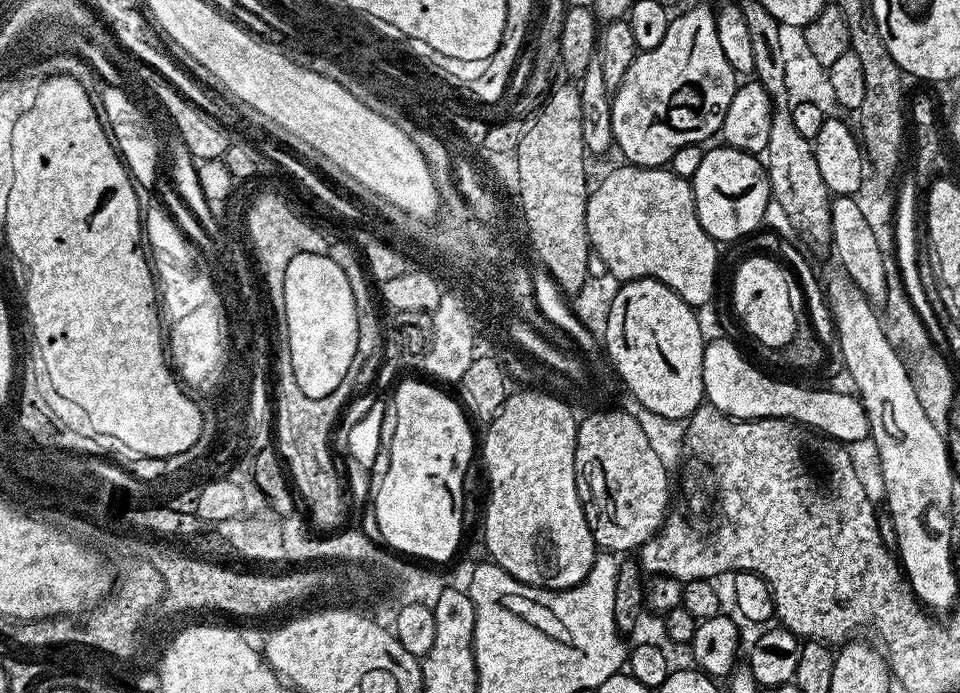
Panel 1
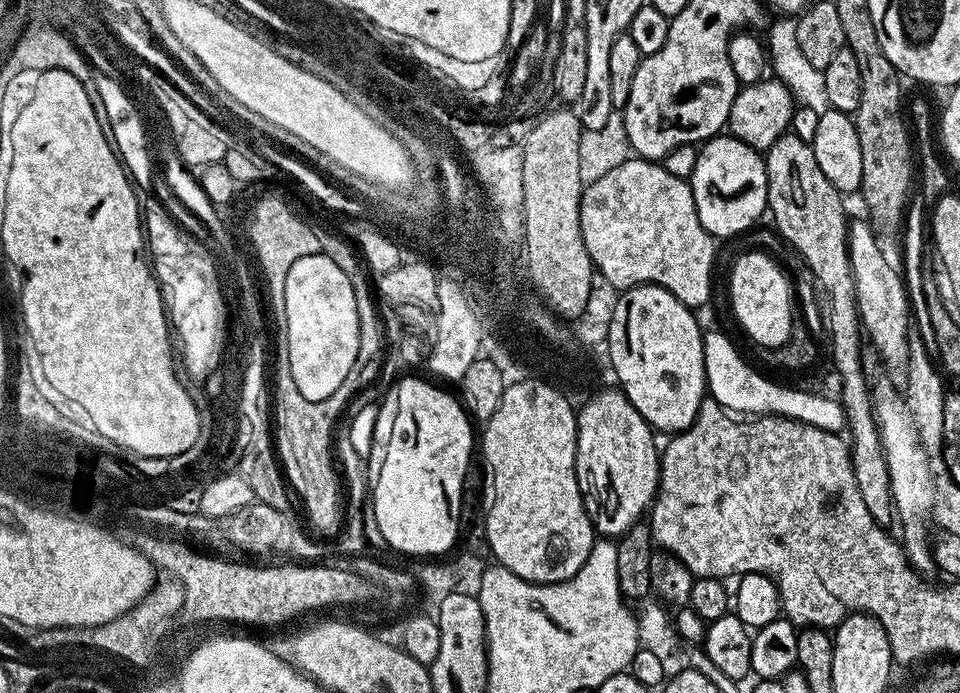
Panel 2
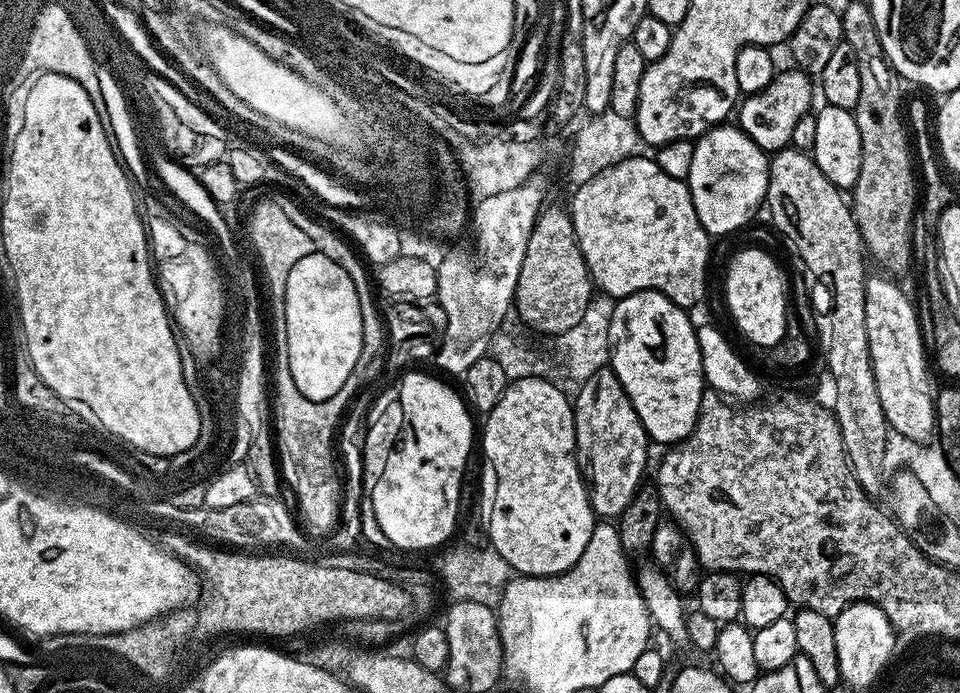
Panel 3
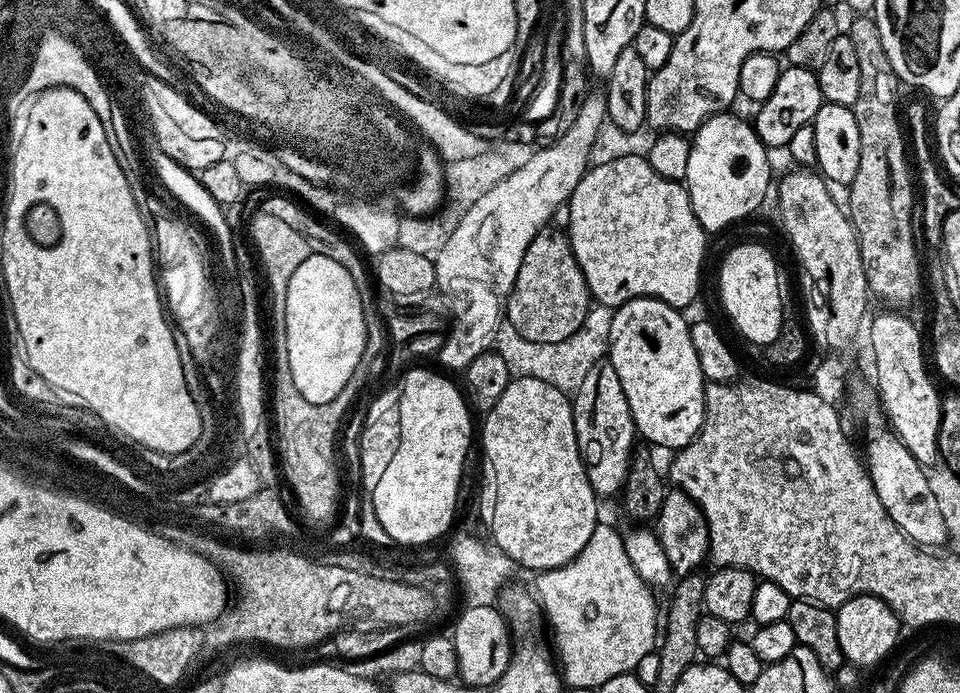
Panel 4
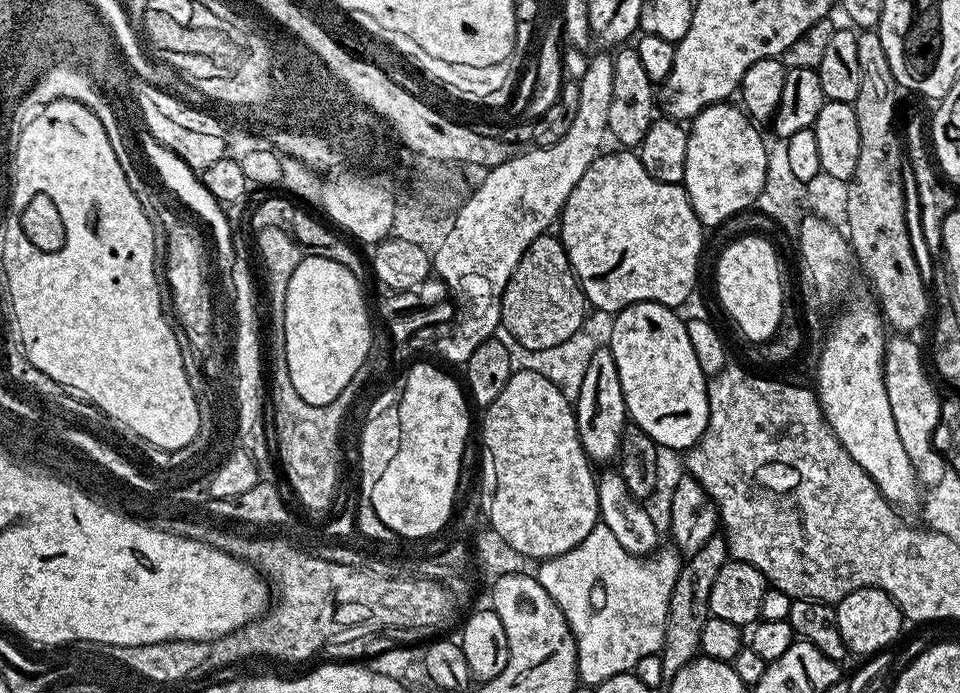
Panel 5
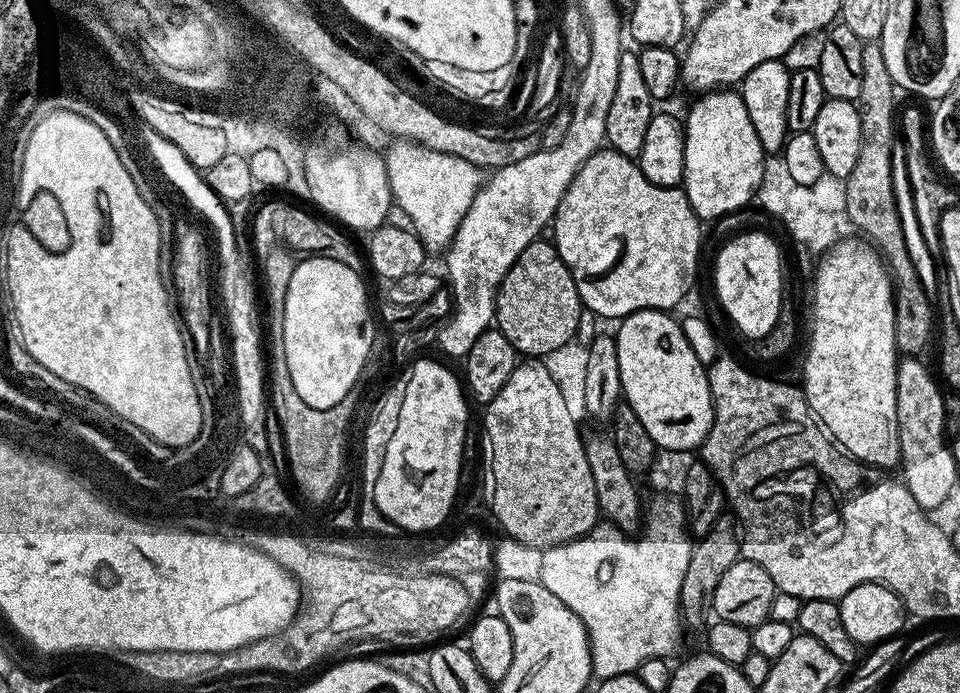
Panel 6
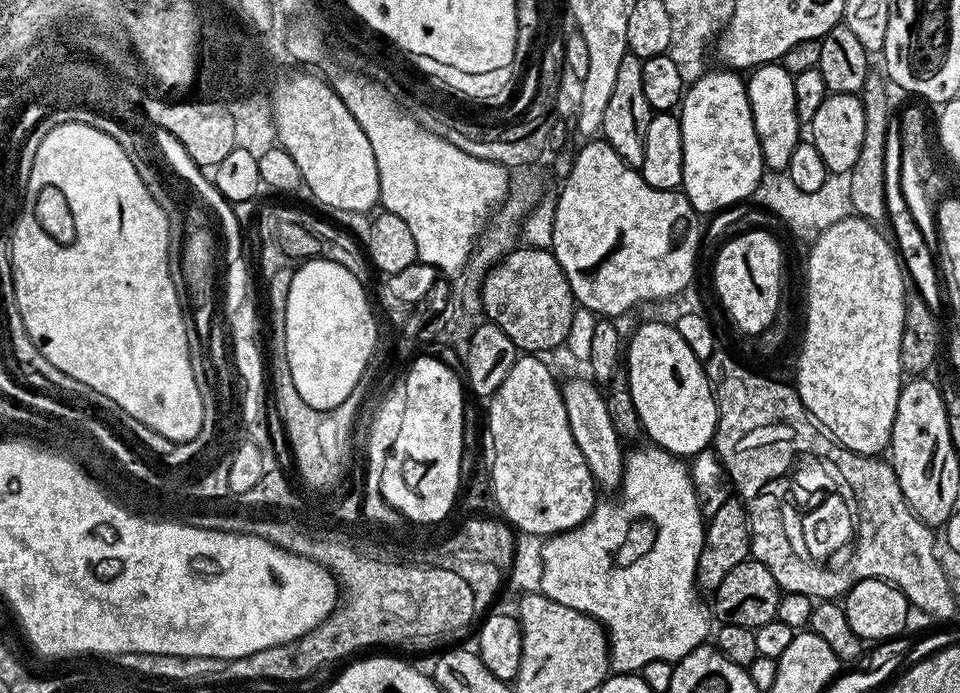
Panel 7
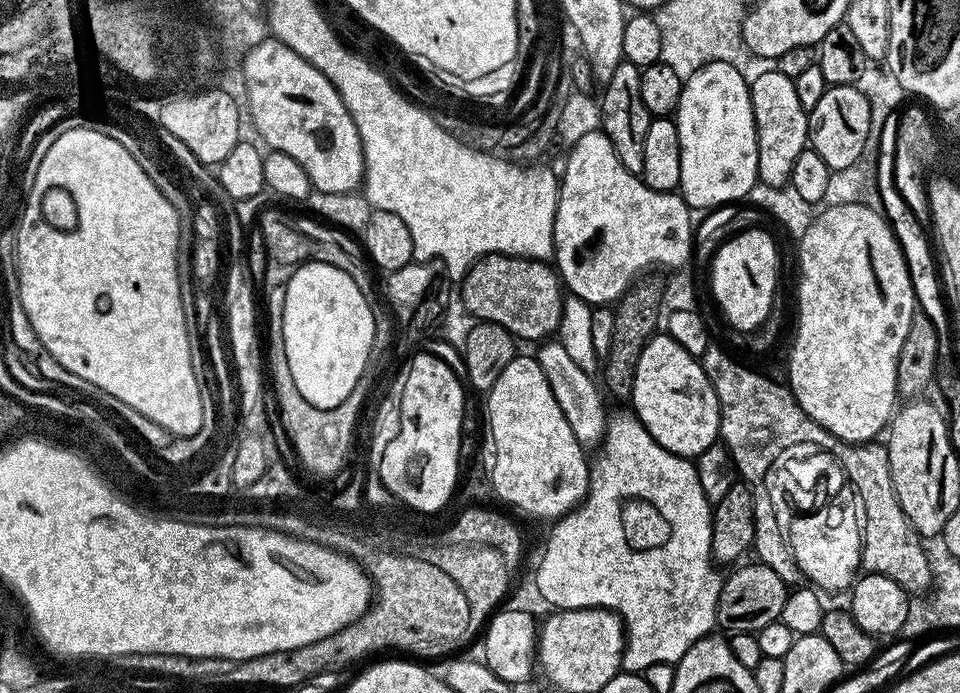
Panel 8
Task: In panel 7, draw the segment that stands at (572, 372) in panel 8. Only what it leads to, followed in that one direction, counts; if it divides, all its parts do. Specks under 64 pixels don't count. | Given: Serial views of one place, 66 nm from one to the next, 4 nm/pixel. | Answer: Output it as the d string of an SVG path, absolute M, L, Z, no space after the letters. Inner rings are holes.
M591 379L570 380L561 385L563 406L566 408L567 421L570 422L570 432L578 445L586 464L590 468L592 478L599 489L617 491L624 477L625 451L614 424L610 421L609 410L606 408L606 398Z

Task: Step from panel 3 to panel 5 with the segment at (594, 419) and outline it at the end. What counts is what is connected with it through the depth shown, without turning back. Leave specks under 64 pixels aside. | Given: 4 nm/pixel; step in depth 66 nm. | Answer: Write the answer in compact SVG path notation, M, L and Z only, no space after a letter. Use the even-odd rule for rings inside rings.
M611 348L594 350L590 362L586 365L586 374L582 377L582 390L578 390L578 398L574 401L574 411L580 445L589 461L596 466L607 465L607 460L615 461L628 416L628 407L624 405L622 382L618 378L618 366L614 362Z

